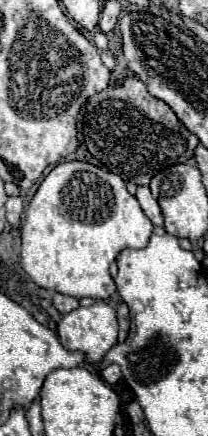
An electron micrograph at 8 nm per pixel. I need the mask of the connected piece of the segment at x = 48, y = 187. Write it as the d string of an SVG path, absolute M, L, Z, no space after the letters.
M63 162L45 176L27 206L25 222L21 226L21 268L41 288L55 290L73 298L109 300L109 296L117 290L109 274L109 264L125 248L139 250L147 246L151 234L151 220L143 214L137 198L127 192L125 182L117 174L101 170L89 162Z

